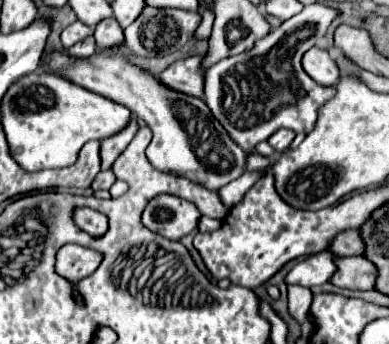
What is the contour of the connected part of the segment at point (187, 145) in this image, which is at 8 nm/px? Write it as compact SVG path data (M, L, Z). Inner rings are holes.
M124 46L116 50L108 50L108 54L94 54L86 60L76 60L60 52L52 52L44 62L60 72L64 78L102 94L118 104L124 104L138 118L142 118L154 132L150 146L146 148L146 156L152 166L162 172L184 176L200 186L208 186L208 190L220 190L228 182L240 178L246 166L246 152L240 150L220 126L220 122L210 114L208 106L200 98L186 96L182 92L168 90L162 86L156 76L128 64L124 56Z

